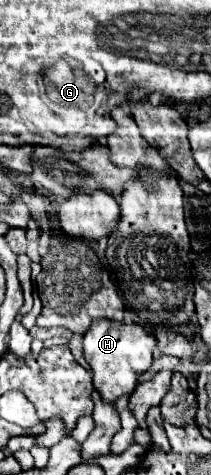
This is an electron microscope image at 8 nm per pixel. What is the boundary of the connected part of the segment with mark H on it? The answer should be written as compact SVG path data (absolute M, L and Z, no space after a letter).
M93 320L91 328L83 336L83 354L93 372L93 386L101 392L105 402L115 402L123 394L131 394L137 386L139 374L143 374L151 362L157 340L139 324L123 324L113 320Z

